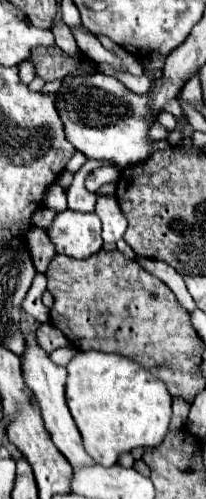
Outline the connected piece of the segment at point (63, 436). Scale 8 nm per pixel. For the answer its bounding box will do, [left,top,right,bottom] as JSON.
[20,331,92,467]

